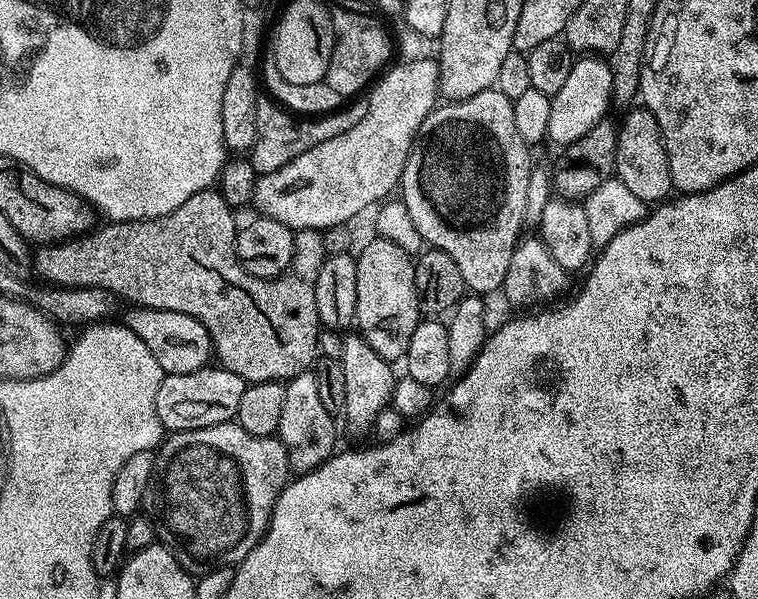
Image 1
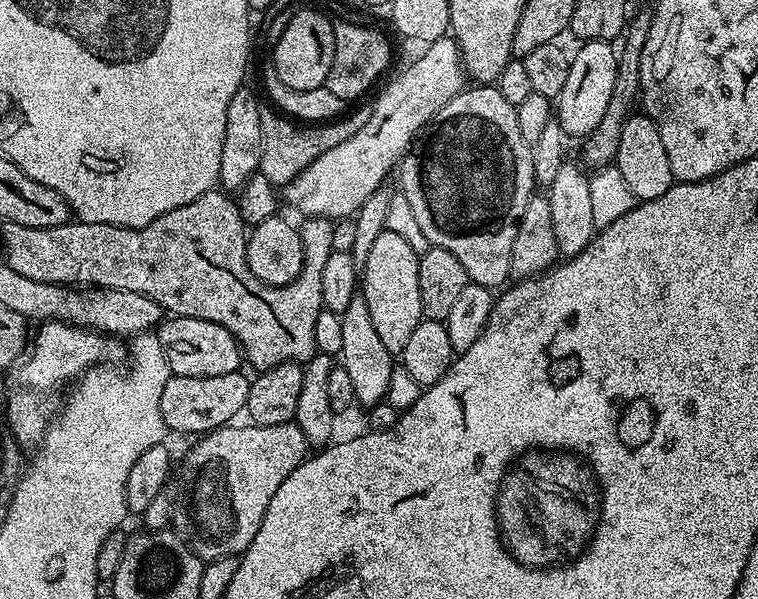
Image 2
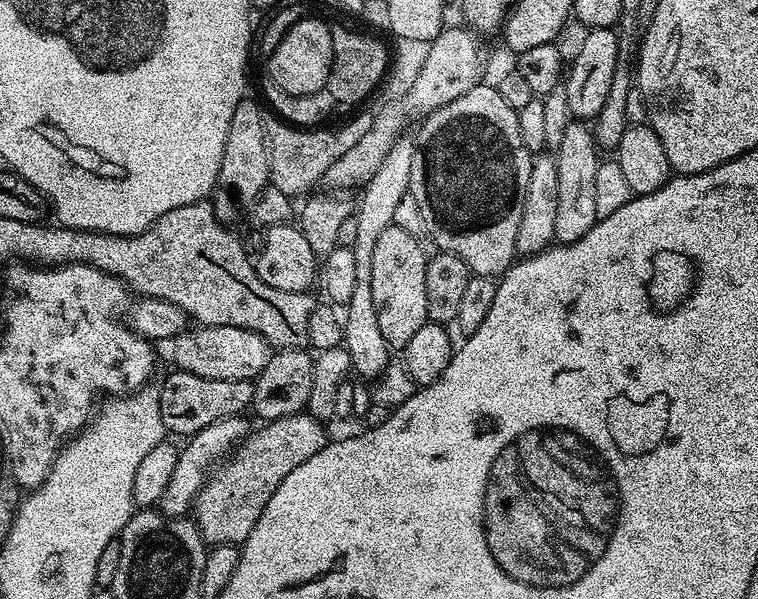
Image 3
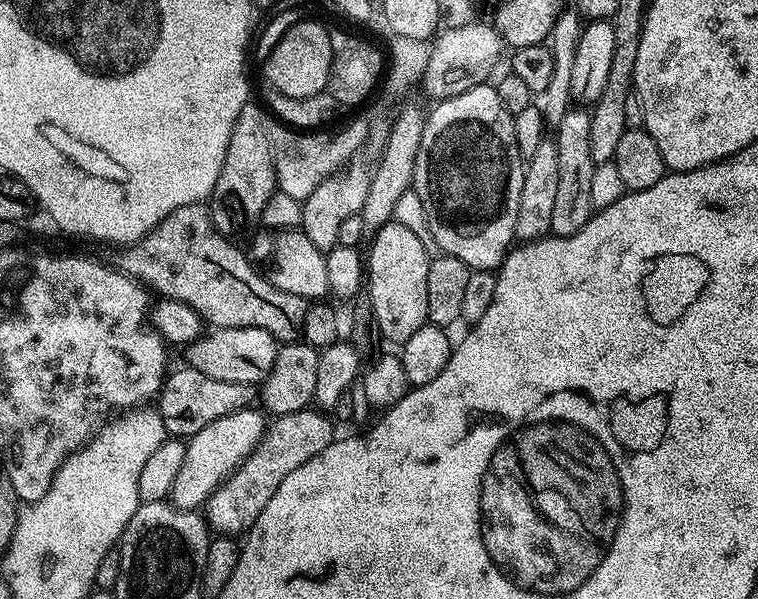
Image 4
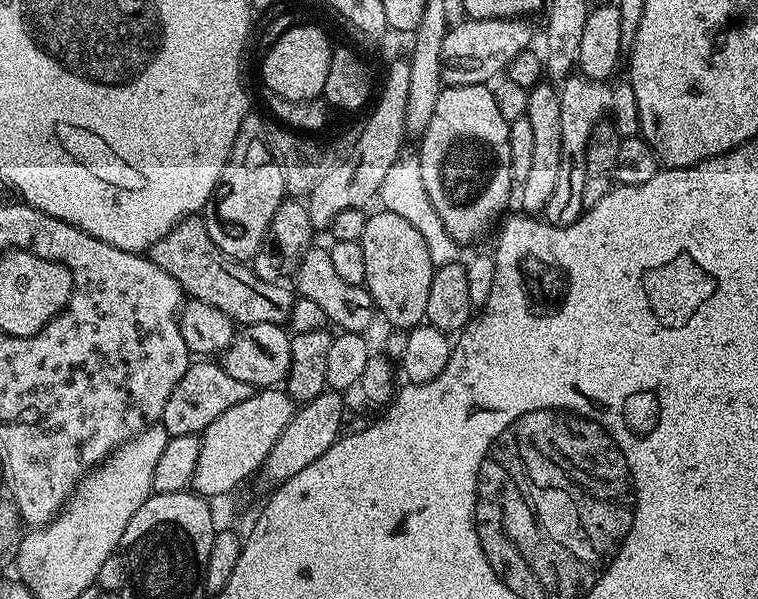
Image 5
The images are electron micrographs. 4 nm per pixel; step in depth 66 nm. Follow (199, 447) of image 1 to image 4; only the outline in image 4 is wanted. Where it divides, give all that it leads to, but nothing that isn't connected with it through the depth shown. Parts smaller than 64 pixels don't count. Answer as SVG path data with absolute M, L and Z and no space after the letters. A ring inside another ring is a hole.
M312 406L298 410L294 414L275 417L267 425L260 444L244 461L239 471L225 484L220 485L220 489L208 500L207 523L220 534L247 533L258 518L258 514L262 514L266 502L274 498L274 490L282 486L283 480L294 470L298 470L302 462L310 462L314 454L326 450L326 446L332 444L334 439L332 424L334 425L334 420L331 415Z

